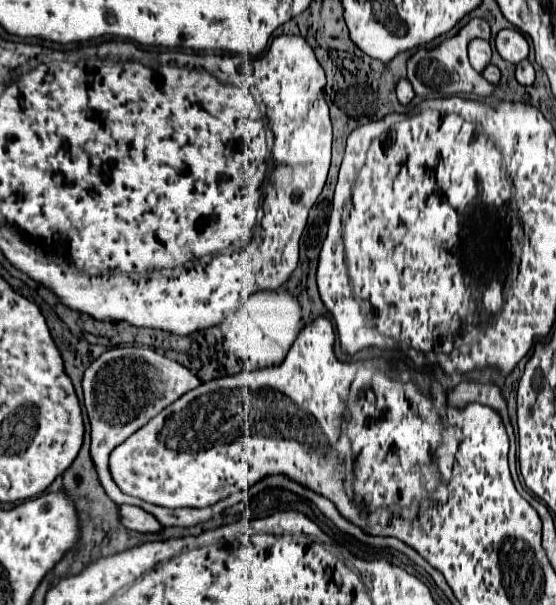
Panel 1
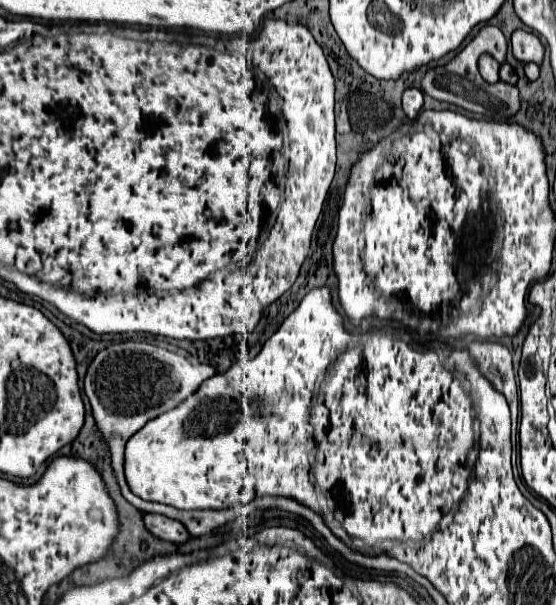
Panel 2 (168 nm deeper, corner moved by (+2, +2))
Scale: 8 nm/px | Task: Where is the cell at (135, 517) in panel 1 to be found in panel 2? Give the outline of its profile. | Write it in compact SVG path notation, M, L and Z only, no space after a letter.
M143 514L143 522L145 522L145 528L157 536L157 538L163 538L163 540L169 540L169 542L185 542L189 540L189 532L185 530L185 526L181 522L175 522L171 518L165 518L165 516L159 516L159 514Z

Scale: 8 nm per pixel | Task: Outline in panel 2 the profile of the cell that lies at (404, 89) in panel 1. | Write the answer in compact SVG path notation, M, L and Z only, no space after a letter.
M407 88L403 92L403 110L407 114L407 118L415 120L419 116L419 110L423 106L423 94L419 88Z

